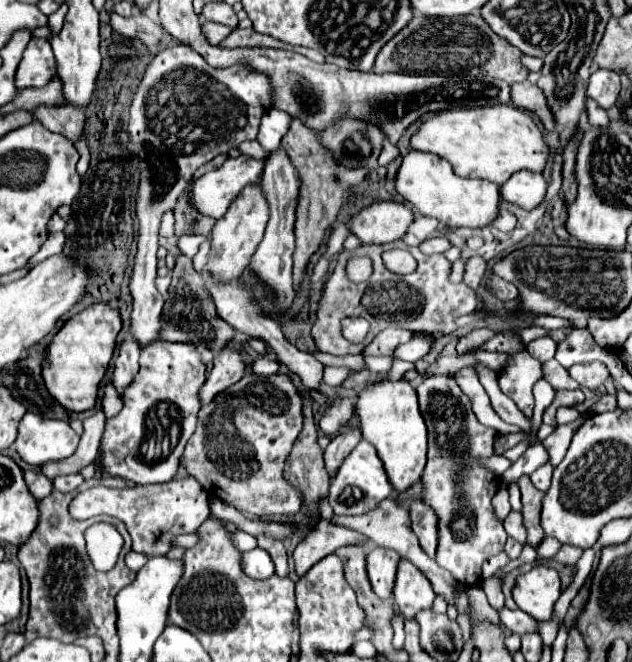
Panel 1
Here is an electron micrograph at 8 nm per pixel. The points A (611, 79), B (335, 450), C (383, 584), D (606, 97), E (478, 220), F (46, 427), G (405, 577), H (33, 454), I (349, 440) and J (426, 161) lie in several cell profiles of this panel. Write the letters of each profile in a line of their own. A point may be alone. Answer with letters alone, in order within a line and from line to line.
A D
B I
C
E J
F H
G

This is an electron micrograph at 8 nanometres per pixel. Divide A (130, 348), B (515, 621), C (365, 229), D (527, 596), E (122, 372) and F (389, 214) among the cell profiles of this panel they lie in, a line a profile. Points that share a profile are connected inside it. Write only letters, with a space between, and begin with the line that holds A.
A E
B
C F
D

